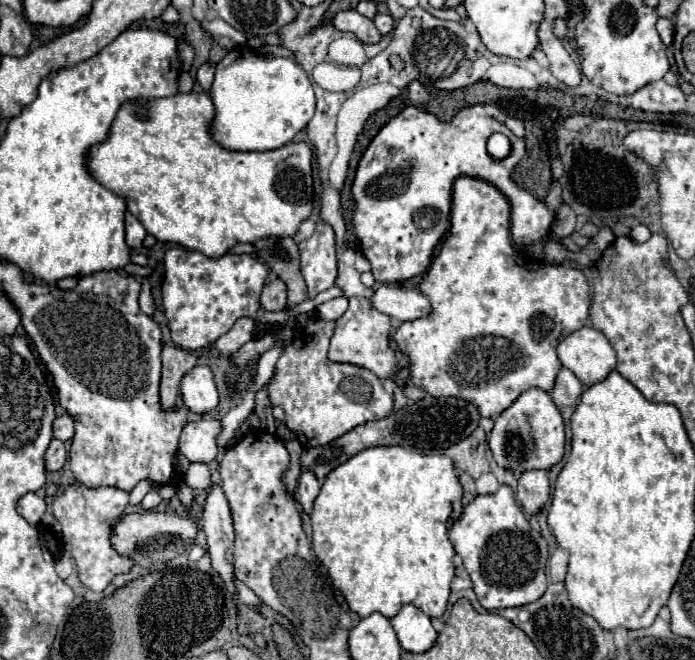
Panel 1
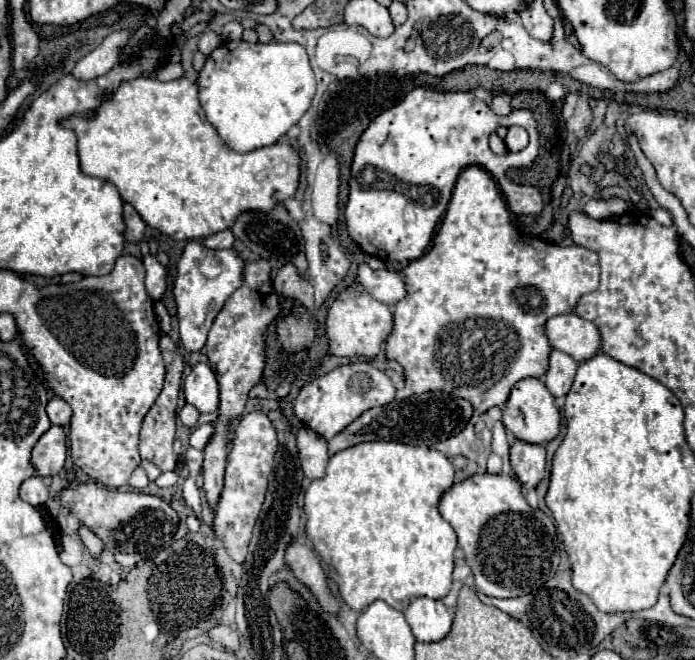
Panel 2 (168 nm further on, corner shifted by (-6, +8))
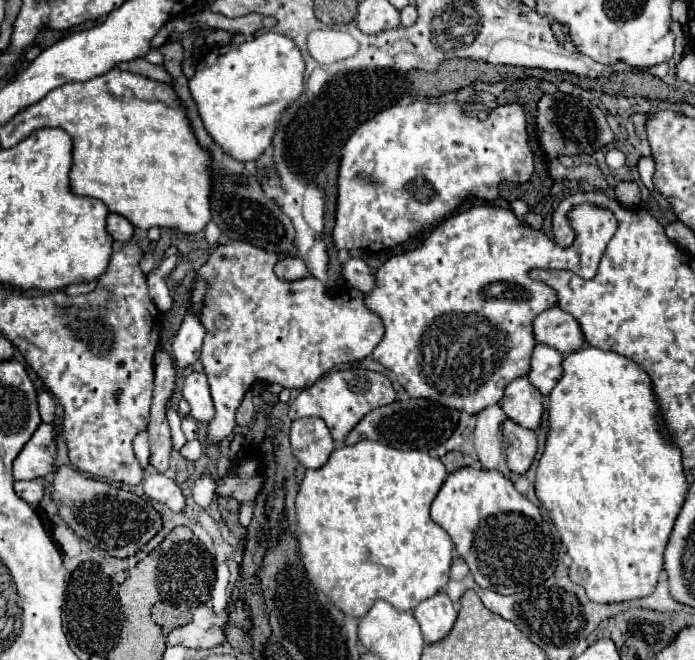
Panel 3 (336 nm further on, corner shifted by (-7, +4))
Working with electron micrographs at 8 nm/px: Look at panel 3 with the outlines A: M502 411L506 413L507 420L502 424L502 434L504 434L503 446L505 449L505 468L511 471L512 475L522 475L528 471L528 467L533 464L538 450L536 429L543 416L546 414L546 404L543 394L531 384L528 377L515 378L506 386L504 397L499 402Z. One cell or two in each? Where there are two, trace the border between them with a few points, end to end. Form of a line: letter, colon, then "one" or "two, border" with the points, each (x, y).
A: two, border (507, 418), (509, 417), (523, 427), (535, 431)

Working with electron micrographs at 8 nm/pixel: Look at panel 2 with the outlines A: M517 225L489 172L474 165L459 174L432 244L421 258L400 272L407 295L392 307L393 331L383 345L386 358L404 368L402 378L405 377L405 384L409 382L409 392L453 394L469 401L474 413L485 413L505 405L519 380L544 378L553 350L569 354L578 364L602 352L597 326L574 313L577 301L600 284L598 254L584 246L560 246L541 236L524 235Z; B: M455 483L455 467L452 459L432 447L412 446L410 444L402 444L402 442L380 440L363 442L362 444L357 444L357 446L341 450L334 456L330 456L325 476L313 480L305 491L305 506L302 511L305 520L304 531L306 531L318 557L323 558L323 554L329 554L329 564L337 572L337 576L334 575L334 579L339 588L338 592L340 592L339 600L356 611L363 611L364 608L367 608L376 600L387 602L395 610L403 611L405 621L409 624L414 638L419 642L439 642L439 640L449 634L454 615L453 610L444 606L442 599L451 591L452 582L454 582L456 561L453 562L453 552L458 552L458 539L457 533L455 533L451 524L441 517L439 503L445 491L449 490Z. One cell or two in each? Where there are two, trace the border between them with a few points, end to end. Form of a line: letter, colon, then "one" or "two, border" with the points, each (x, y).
A: two, border (573, 313), (553, 315), (545, 322), (545, 335), (554, 349)
B: two, border (441, 600), (425, 596), (416, 597), (404, 611)

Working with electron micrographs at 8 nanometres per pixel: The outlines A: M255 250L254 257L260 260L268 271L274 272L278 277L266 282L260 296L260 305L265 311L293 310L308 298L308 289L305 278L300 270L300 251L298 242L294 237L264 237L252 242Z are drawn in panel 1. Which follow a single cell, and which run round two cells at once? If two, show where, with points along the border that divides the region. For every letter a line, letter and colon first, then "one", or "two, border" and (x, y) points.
A: two, border (277, 277), (285, 284), (287, 291), (286, 309)

